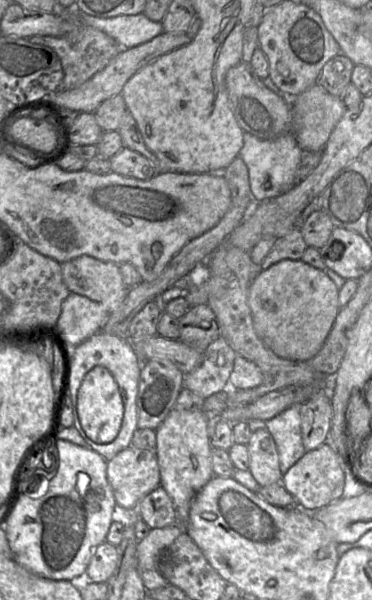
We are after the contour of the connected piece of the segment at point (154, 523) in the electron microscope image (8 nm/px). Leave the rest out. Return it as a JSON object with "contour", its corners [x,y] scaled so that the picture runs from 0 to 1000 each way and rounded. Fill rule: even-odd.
{"contour":[[[433,808],[379,833],[363,857],[406,882],[476,872],[465,835]]]}

